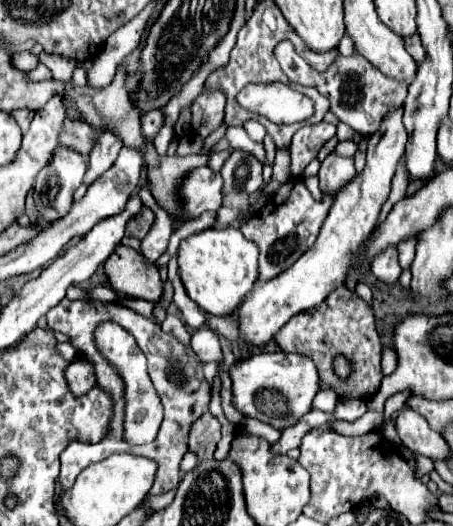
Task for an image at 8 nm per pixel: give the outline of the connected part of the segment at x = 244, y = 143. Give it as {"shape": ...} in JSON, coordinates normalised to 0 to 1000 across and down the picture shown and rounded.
{"shape":[[[506,241],[501,257],[497,257],[510,272],[510,283],[532,283],[532,287],[554,287],[563,291],[563,298],[581,312],[587,312],[585,283],[581,283],[581,272],[567,272],[558,268],[545,249],[536,241]]]}

